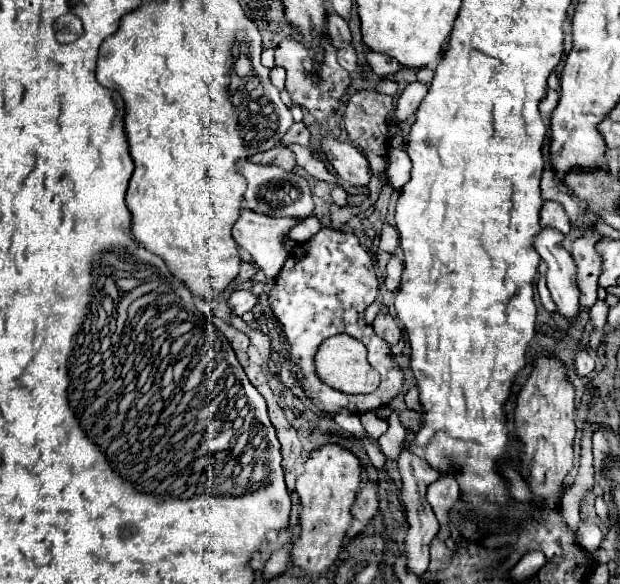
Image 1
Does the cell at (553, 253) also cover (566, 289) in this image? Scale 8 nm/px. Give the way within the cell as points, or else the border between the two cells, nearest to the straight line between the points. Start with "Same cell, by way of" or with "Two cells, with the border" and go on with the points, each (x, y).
Same cell, by way of (566, 271)

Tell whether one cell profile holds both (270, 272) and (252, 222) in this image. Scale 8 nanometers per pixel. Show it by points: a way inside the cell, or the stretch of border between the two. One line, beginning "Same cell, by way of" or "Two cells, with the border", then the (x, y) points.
Same cell, by way of (262, 247)

